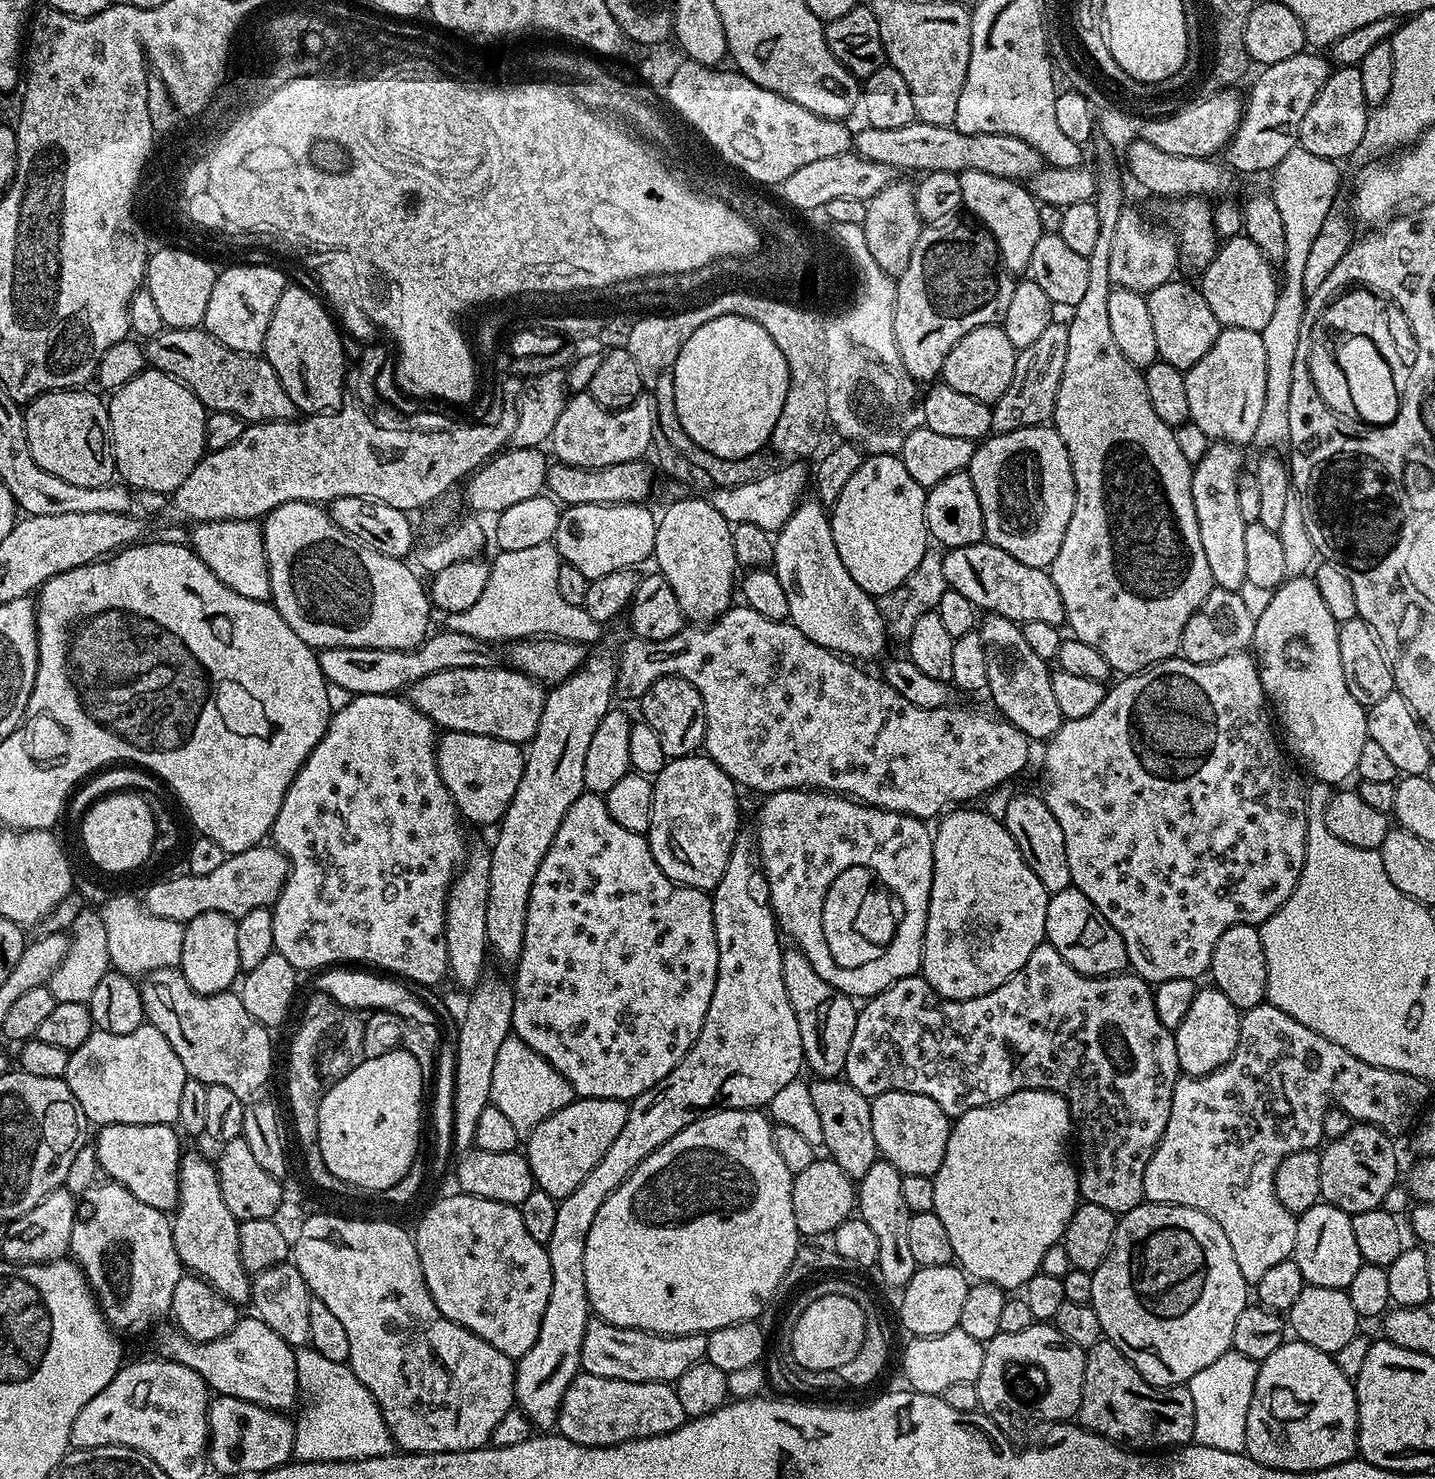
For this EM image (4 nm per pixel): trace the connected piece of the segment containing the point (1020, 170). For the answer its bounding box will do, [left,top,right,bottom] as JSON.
[854,121,1044,182]

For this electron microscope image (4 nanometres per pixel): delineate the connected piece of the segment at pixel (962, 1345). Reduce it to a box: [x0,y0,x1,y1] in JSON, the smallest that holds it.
[904,1328,984,1396]

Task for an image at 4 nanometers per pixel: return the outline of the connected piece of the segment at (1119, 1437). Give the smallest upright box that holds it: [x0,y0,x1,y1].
[1078,1338,1194,1450]

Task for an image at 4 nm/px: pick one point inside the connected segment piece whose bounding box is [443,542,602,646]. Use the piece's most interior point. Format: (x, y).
(521, 601)

